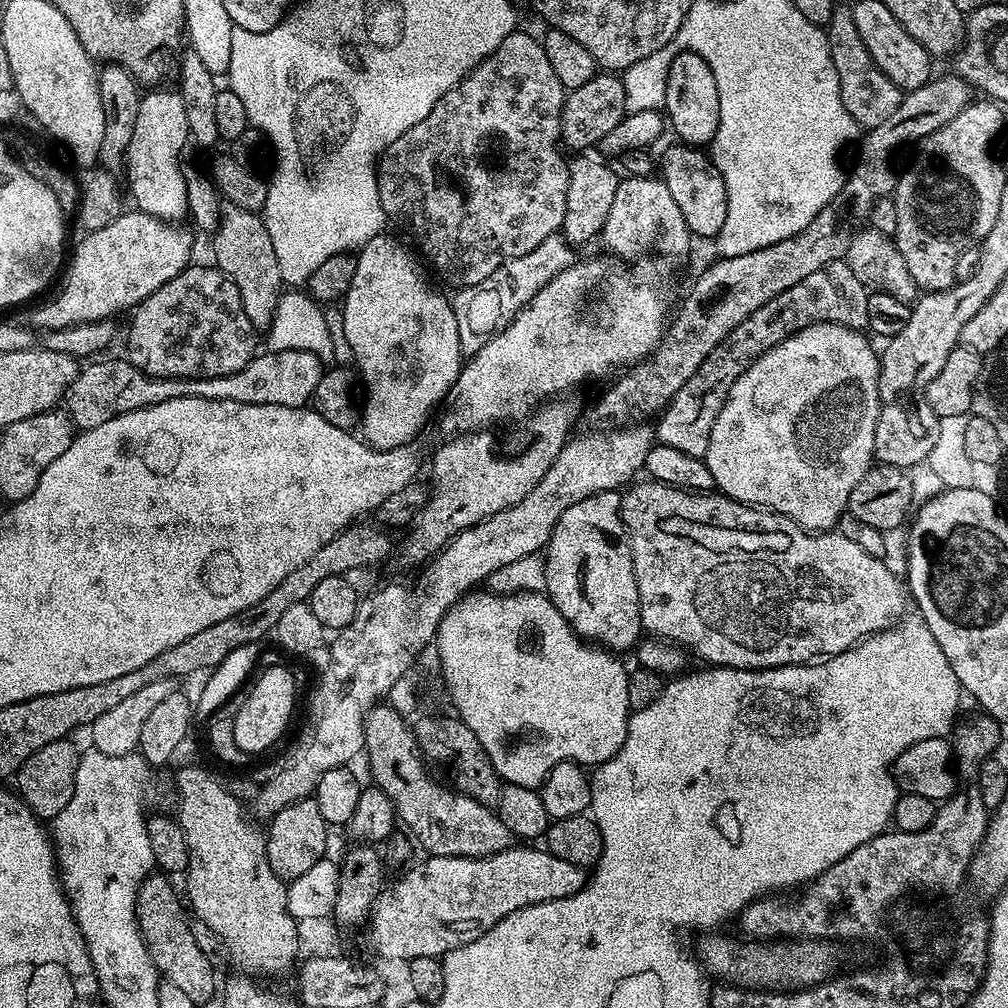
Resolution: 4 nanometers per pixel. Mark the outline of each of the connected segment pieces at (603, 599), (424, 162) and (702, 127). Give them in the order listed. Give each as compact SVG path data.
M619 491L599 492L582 502L574 502L570 510L558 518L548 539L544 573L548 587L546 595L566 618L566 622L580 635L581 640L609 650L635 649L642 636L640 623L640 599L636 575L632 569L632 547L628 545L624 519L620 516L622 496Z
M523 30L511 32L502 42L502 46L498 46L498 50L494 50L492 55L476 65L453 88L446 90L446 94L438 98L434 110L430 110L430 114L426 114L426 118L422 118L418 126L410 126L410 130L406 130L406 134L402 134L402 138L398 138L398 142L390 145L380 157L376 169L376 189L384 207L385 217L391 223L393 220L394 223L401 224L416 239L415 247L417 249L420 247L428 255L427 263L429 265L432 263L453 284L453 289L470 287L482 282L508 259L528 254L546 238L557 235L563 229L566 214L566 186L570 182L569 161L566 156L564 160L565 153L562 151L560 138L560 119L565 95L566 90L562 82L558 82L558 74L554 74L554 66L550 66L550 58L546 58L543 43Z
M677 51L668 67L663 111L670 119L671 131L673 128L683 143L708 146L708 143L715 138L720 124L722 128L722 113L718 102L718 82L706 58L693 52Z

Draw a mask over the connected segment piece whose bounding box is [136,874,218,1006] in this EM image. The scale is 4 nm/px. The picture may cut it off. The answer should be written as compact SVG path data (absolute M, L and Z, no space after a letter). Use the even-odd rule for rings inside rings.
M150 874L140 883L136 891L136 921L140 927L142 938L146 942L146 950L156 963L157 973L167 983L178 986L198 1006L216 992L216 976L218 970L212 965L212 959L202 954L202 946L194 942L194 934L189 917L184 917L184 908L180 905L180 896L164 874Z

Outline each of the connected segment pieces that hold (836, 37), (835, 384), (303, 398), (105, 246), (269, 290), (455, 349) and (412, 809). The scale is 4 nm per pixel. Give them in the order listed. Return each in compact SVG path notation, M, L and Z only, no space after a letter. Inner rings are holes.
M833 7L832 17L827 27L826 35L830 46L830 58L836 67L838 74L838 86L840 87L840 97L842 106L846 106L850 118L861 129L867 130L880 126L882 122L898 109L902 97L902 89L894 86L882 70L870 58L870 50L866 50L866 42L862 42L862 34L858 34L858 26L854 26L854 14L851 7Z
M811 324L810 326L803 328L801 332L795 332L790 338L778 342L778 346L774 346L770 350L763 352L763 354L761 354L761 356L758 357L758 359L755 360L755 362L732 383L730 390L728 391L726 402L722 406L722 410L714 422L714 430L710 430L710 446L708 447L708 452L702 458L704 463L708 465L710 474L716 483L716 488L719 489L723 495L730 497L731 500L737 500L739 504L750 504L765 510L780 512L786 518L790 518L794 521L799 528L805 528L807 532L827 532L835 529L837 525L839 525L840 518L845 515L848 507L850 490L854 490L854 486L858 486L858 482L862 482L862 478L866 473L868 473L868 469L873 467L874 457L876 454L876 451L874 450L874 434L876 433L876 427L878 426L878 418L880 417L880 356L878 355L877 349L876 352L872 349L871 342L868 341L864 335L865 333L863 331L854 328L847 328L841 324Z
M271 350L261 351L259 354L252 357L252 361L246 366L242 366L242 370L238 370L234 374L226 374L225 376L219 376L218 378L202 378L201 380L187 380L186 378L158 378L157 376L151 376L146 374L142 370L138 370L134 365L127 360L127 358L120 358L120 360L100 360L104 358L96 358L88 364L79 369L74 378L74 382L68 387L66 393L66 411L68 417L72 419L73 425L77 429L83 430L86 428L93 428L94 426L102 426L102 422L106 422L110 418L118 418L118 414L126 414L130 410L138 410L139 408L145 408L146 406L158 406L158 402L170 402L170 398L186 398L187 396L193 396L194 398L210 398L211 400L229 400L230 402L242 402L243 404L277 404L278 406L290 406L291 408L299 408L307 405L312 399L314 390L318 386L318 382L322 378L322 374L326 370L321 357L310 354L306 350L282 350L281 352L274 352Z
M139 210L131 211L121 211L120 216L114 218L114 222L110 222L110 226L102 226L102 230L94 229L84 236L85 240L72 252L72 261L68 264L68 277L65 278L60 293L49 304L44 304L29 314L27 323L33 329L44 328L43 331L49 333L79 324L93 324L98 320L109 319L118 312L127 313L141 304L147 296L154 294L158 286L170 282L170 278L189 267L192 236L183 228L183 223L160 220Z
M225 203L220 214L220 225L211 240L215 267L227 274L234 286L238 286L246 318L250 318L253 329L267 330L272 324L274 310L282 295L278 254L274 254L270 230L266 230L263 219L257 213Z
M380 233L359 249L353 281L342 301L342 330L355 355L364 391L360 432L371 447L380 451L415 441L432 410L451 393L464 358L449 297L440 294L420 274L425 265L412 254L413 249L389 234Z
M387 702L373 706L364 720L364 752L372 771L371 783L390 798L399 823L416 835L428 856L478 858L513 847L512 832L506 830L493 809L482 806L482 802L474 798L457 794L447 783L439 784L424 769L425 757L416 743L415 731L408 723Z

